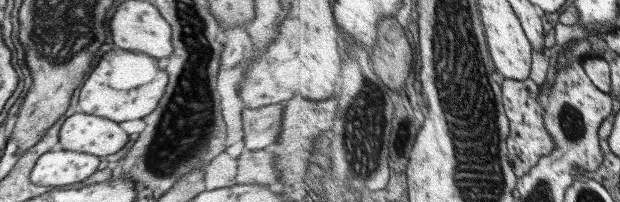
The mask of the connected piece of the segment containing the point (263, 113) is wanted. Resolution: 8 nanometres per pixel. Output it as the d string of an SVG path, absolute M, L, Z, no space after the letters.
M282 103L259 108L242 108L242 141L244 150L267 149L277 139L280 131Z

